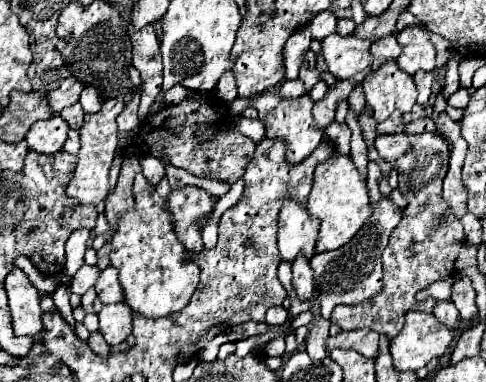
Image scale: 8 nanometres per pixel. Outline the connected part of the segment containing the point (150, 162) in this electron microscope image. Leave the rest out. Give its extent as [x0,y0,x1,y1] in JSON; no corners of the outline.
[140,156,164,186]

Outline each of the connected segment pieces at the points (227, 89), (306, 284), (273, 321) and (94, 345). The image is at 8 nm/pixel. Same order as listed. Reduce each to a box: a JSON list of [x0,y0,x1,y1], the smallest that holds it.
[[216,70,238,102],[292,256,314,302],[266,305,288,326],[86,332,110,356]]

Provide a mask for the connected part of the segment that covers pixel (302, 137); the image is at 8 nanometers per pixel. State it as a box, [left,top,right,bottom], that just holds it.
[248,90,322,164]

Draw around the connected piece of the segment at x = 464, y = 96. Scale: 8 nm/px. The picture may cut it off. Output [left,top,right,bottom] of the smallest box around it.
[446,88,470,108]

